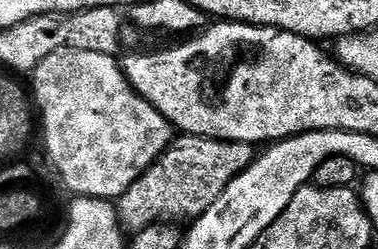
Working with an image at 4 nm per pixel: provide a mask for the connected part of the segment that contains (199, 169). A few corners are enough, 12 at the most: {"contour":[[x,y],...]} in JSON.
{"contour":[[193,134],[118,199],[135,232],[201,218],[257,157]]}

